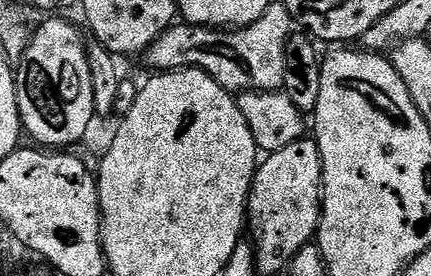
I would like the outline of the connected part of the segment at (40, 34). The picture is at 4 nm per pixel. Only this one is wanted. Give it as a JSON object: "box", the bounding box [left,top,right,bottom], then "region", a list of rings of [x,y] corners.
{"box":[16,16,97,148],"region":[[[48,16],[44,23],[37,25],[34,32],[36,35],[32,38],[32,43],[28,46],[28,51],[24,54],[24,59],[21,60],[20,66],[18,62],[18,73],[16,74],[16,99],[18,100],[18,108],[20,109],[20,124],[21,127],[33,138],[33,143],[39,144],[44,148],[72,148],[75,142],[80,142],[84,138],[84,133],[92,126],[92,118],[97,117],[96,109],[94,108],[94,88],[90,78],[90,64],[86,53],[85,39],[80,39],[80,34],[64,19],[64,16]]]}

